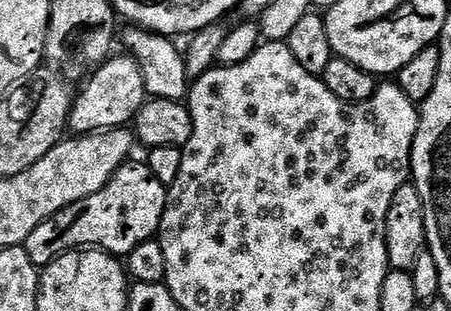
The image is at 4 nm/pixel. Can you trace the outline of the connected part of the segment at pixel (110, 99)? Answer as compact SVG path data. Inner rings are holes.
M129 53L115 54L106 60L101 67L95 67L86 88L73 96L70 105L68 127L75 136L96 135L99 131L112 131L133 124L138 110L148 96L140 65ZM74 130L74 131L73 131Z

